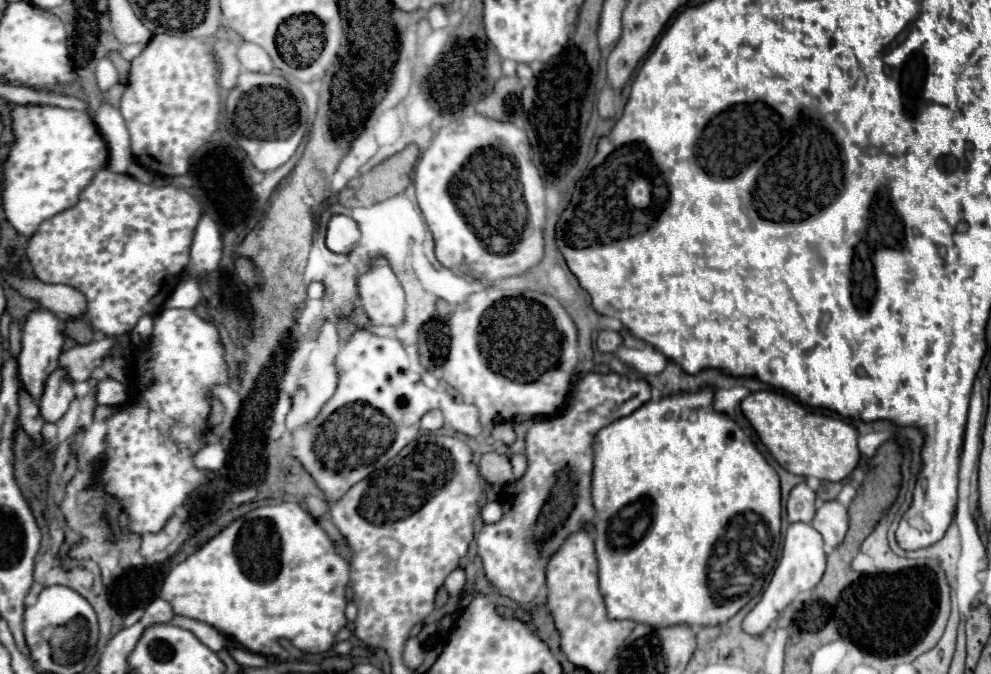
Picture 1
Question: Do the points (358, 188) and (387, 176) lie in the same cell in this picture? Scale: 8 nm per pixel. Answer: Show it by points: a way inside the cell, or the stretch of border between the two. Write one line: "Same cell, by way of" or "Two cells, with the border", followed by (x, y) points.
Same cell, by way of (374, 186)

